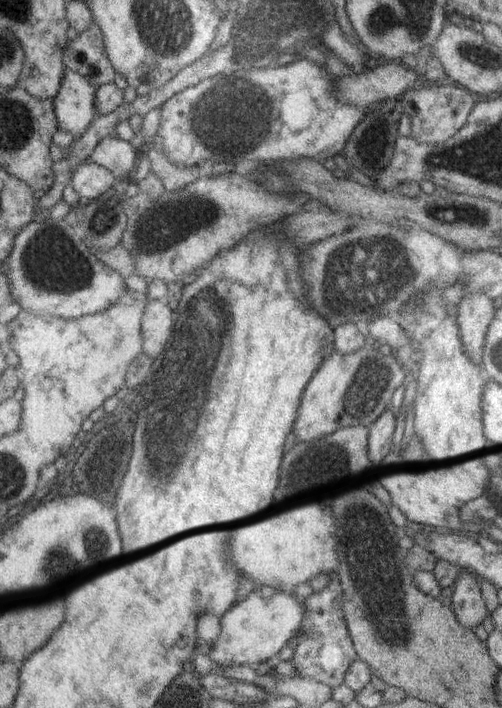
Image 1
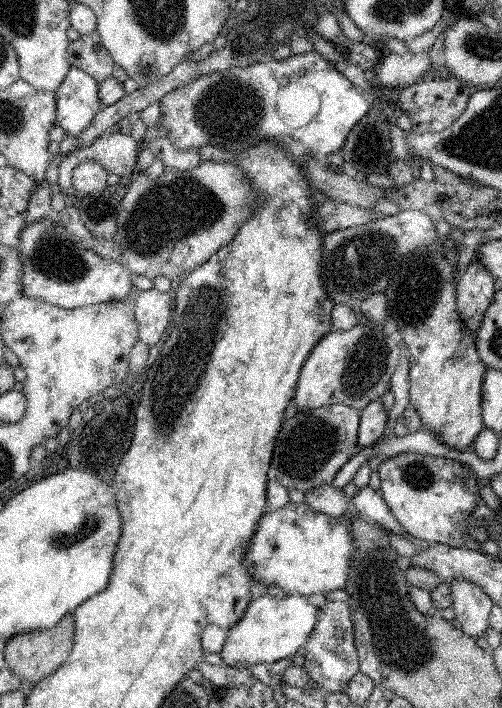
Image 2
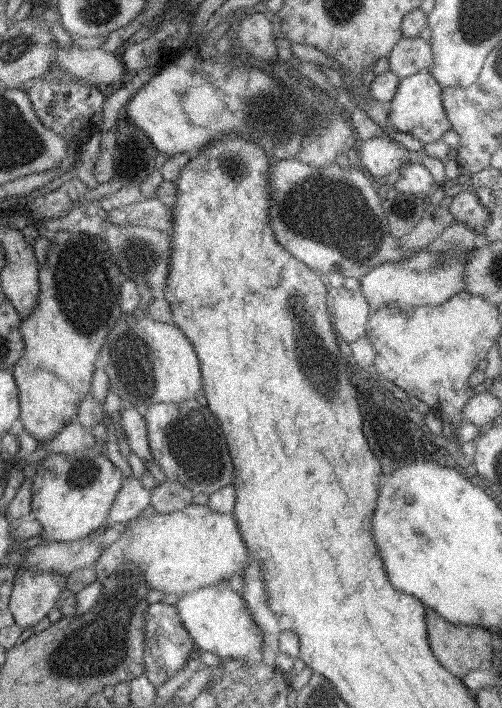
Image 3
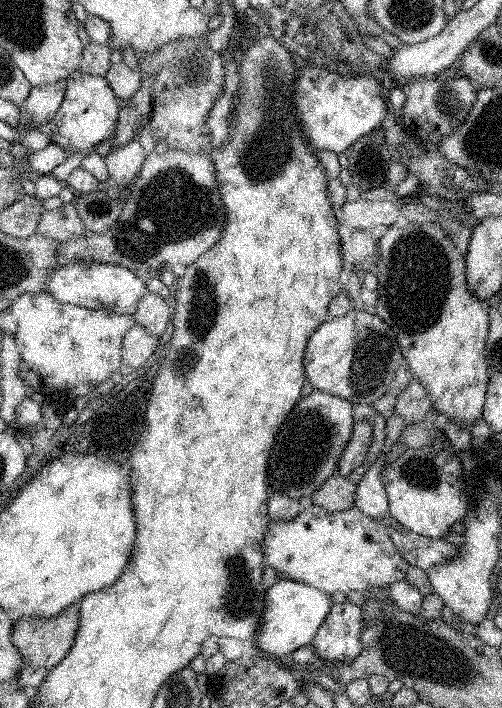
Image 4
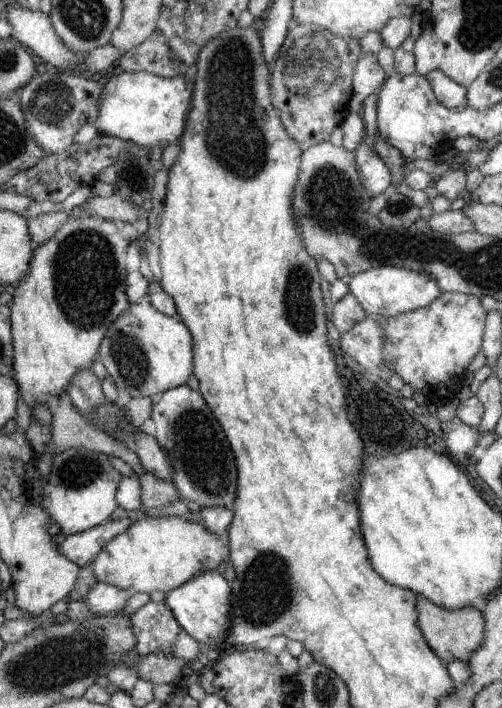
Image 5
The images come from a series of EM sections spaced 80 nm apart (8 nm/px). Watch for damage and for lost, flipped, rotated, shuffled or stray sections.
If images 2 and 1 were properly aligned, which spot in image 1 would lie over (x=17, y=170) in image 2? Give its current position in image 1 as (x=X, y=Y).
(x=19, y=176)

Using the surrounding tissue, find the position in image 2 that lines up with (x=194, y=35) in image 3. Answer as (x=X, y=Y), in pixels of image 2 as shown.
(x=307, y=35)

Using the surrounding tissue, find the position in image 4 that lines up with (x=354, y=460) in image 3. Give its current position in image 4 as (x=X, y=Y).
(x=147, y=460)

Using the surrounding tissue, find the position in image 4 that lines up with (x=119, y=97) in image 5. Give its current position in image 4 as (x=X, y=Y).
(x=382, y=97)

